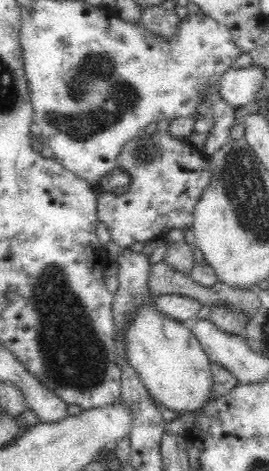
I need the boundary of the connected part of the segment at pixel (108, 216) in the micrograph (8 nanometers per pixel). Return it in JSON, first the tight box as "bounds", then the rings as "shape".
{"bounds":[96,130,212,248],"shape":[[[144,130],[132,144],[124,146],[117,161],[131,177],[127,193],[99,191],[96,196],[96,218],[105,224],[114,244],[125,248],[134,242],[161,239],[172,228],[185,231],[192,227],[194,204],[210,184],[212,171],[208,158],[190,145],[187,138],[173,139],[168,130],[157,130],[148,136]]]}

